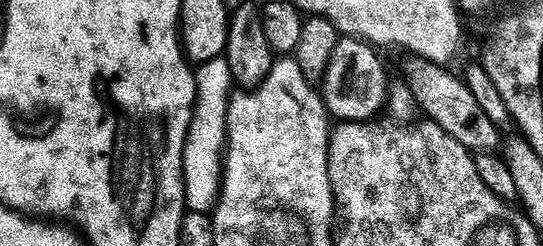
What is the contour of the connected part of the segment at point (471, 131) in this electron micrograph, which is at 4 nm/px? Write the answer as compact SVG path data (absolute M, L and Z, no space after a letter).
M428 65L425 70L424 78L418 86L418 98L423 112L432 116L429 117L431 124L446 131L446 135L458 139L458 143L472 150L473 154L495 154L500 145L501 126L494 124L490 115L482 111L482 103L478 103L474 91L470 91L467 80L460 78L459 81L452 71L438 65Z

